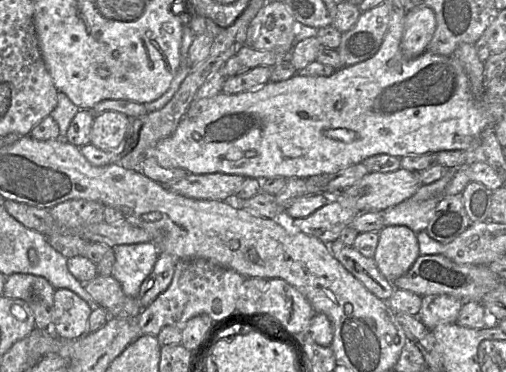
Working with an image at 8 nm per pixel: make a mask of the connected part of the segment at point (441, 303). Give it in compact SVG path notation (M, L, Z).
M427 295L422 297L418 315L430 330L438 325L457 323L463 301L449 295Z

